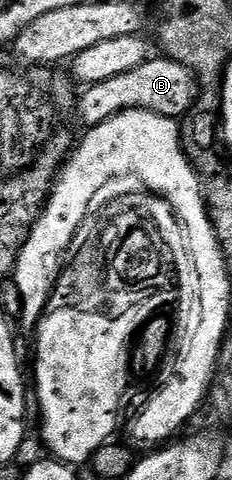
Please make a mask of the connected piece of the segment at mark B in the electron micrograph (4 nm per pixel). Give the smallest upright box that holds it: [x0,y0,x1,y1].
[76,58,200,126]

